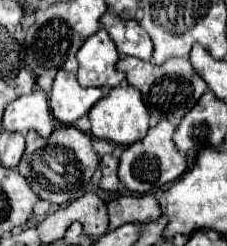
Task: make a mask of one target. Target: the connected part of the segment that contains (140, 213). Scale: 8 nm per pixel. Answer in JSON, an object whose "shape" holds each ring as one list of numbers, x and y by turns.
{"shape":[[129,194,119,196,107,204,109,210,109,230,115,230,127,222,147,224,161,216,161,206,157,194]]}

